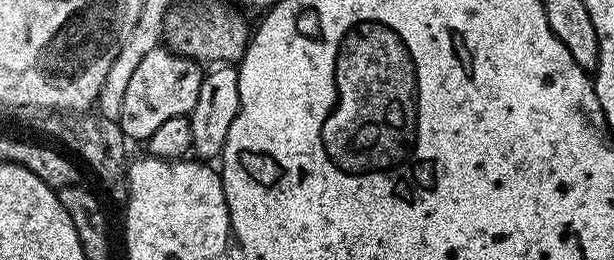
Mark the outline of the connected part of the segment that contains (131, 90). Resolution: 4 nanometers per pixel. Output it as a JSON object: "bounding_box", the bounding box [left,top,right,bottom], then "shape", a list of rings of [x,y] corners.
{"bounding_box":[119,47,205,143],"shape":[[[167,47],[149,51],[142,58],[141,65],[135,69],[134,76],[130,78],[130,83],[126,87],[126,95],[122,98],[119,123],[125,138],[132,143],[135,141],[147,142],[148,137],[154,135],[154,131],[158,131],[158,127],[162,123],[167,123],[169,119],[178,119],[192,114],[194,103],[198,103],[198,91],[202,91],[204,75],[205,70],[202,68],[201,62],[191,61],[188,57],[178,57]]]}

